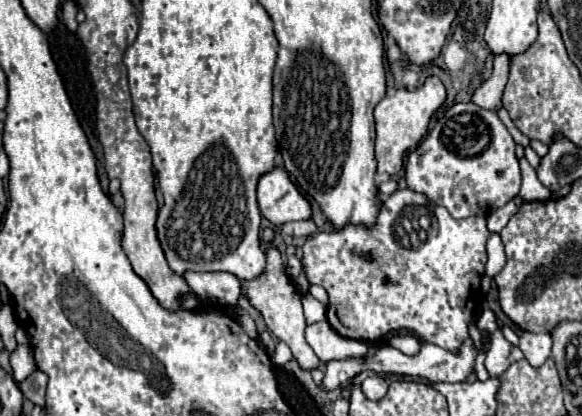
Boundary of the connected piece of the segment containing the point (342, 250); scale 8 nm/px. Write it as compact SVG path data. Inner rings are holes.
M409 188L393 192L383 200L377 224L373 228L341 228L337 232L319 232L303 244L303 266L311 284L321 284L327 290L327 322L345 338L377 342L383 334L407 330L417 334L421 344L437 344L451 352L469 338L469 324L475 322L475 306L479 296L479 282L485 270L487 252L485 242L489 230L485 216L455 220L445 208L431 206L431 202ZM365 252L373 260L365 260Z

